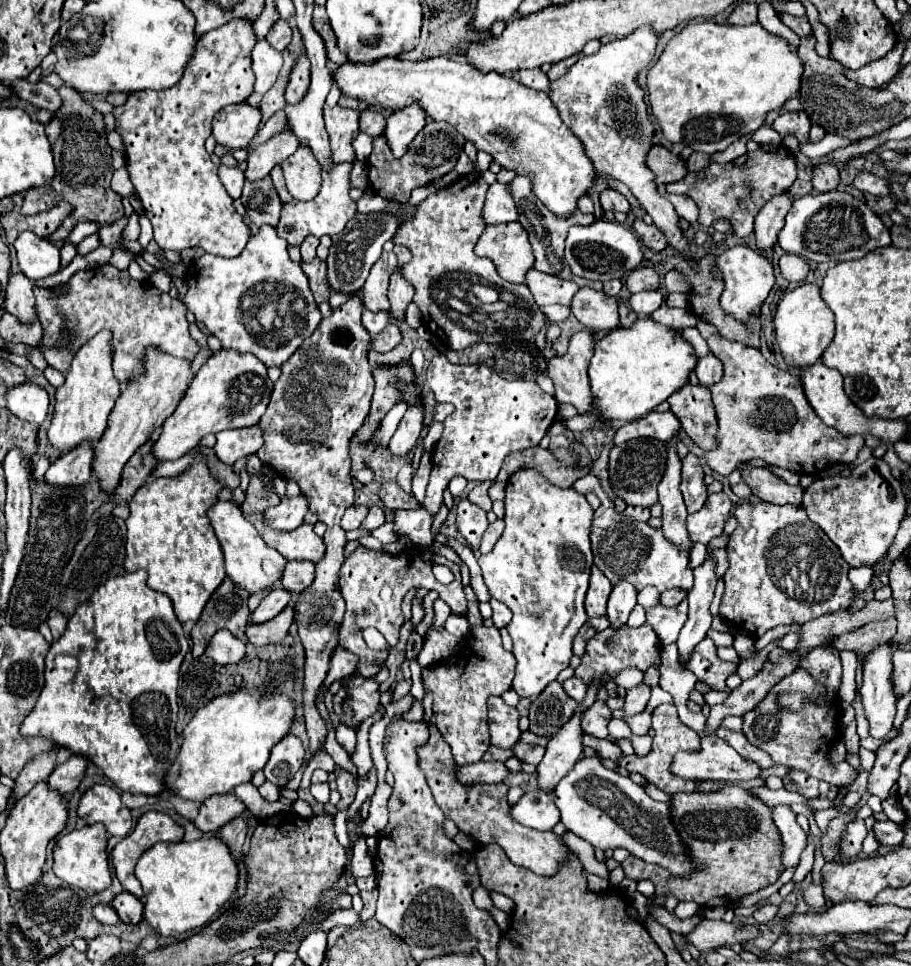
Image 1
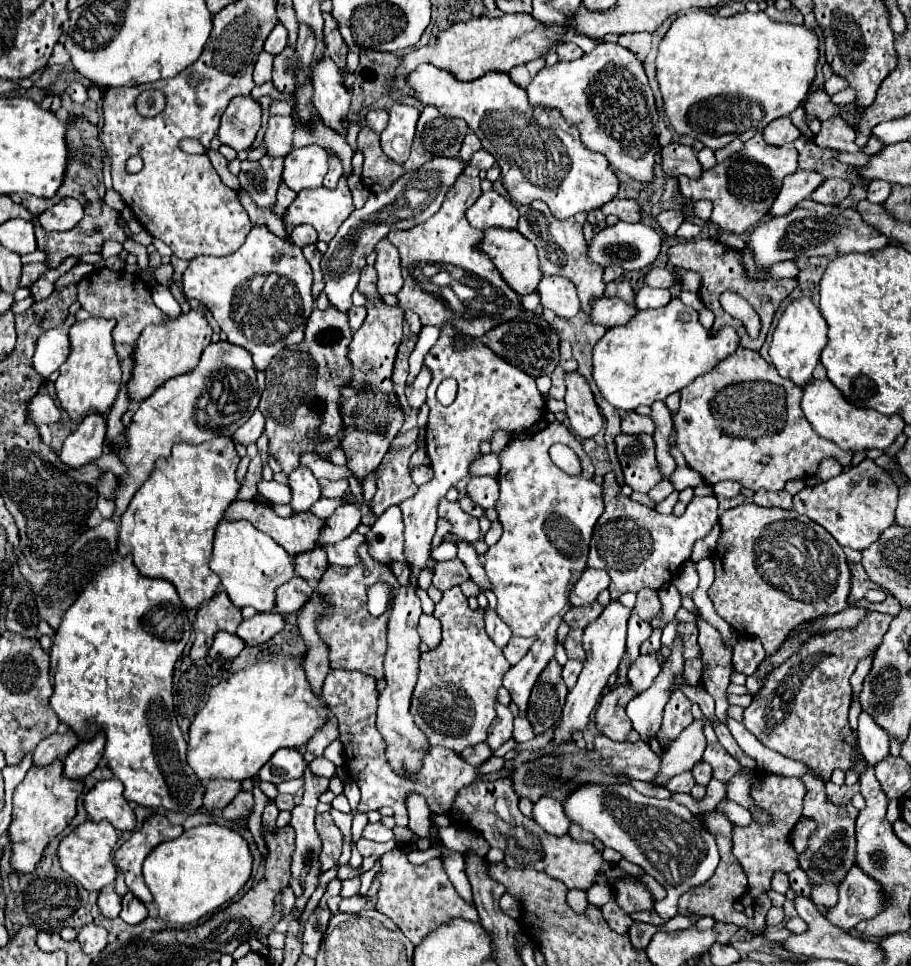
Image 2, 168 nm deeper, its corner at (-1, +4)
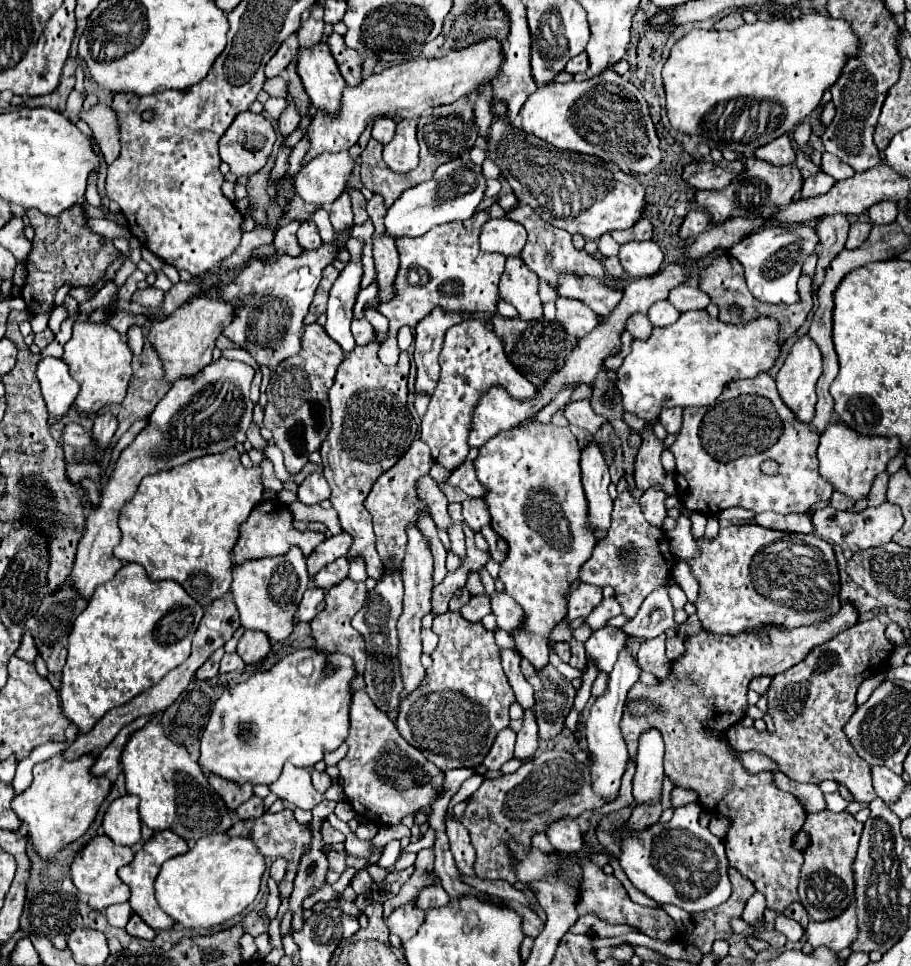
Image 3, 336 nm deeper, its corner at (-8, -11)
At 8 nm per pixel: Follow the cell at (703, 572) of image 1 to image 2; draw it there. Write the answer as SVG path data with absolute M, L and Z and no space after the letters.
M677 637L671 647L671 655L663 671L657 675L655 683L647 691L633 697L627 705L627 717L631 719L633 729L641 735L643 741L649 741L649 737L653 737L661 727L663 707L669 701L671 693L677 689L679 675L683 675L683 649L683 637Z

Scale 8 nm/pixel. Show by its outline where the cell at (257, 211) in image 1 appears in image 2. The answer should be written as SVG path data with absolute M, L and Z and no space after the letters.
M261 157L259 161L243 161L239 183L251 195L251 199L261 209L273 209L277 187L281 183L283 173L283 159Z

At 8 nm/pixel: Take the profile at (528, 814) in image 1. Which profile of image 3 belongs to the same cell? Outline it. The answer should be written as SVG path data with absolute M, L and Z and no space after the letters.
M558 820L558 824L550 824L546 834L560 854L574 854L582 848L582 832L576 820Z

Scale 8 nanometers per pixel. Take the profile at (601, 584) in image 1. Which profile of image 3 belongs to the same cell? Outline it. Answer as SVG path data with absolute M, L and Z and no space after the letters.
M580 582L568 594L568 614L566 618L572 622L576 618L586 618L598 604L602 602L602 588Z

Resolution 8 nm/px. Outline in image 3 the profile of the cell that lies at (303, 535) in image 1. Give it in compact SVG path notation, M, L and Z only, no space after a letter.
M262 500L260 504L256 504L254 512L250 512L248 520L240 528L240 540L234 548L234 564L244 564L246 560L258 560L258 558L266 558L266 556L278 556L278 554L284 554L294 544L302 546L304 556L308 556L324 540L324 534L310 532L310 530L306 530L306 532L296 530L292 526L290 516L292 516L290 508L286 504L282 504L280 500Z

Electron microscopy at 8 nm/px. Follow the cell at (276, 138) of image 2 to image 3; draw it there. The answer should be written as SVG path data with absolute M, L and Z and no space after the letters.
M288 94L286 96L286 108L284 108L284 112L280 114L280 118L278 118L278 130L280 130L280 134L290 134L290 132L294 132L296 130L296 126L300 124L300 114L298 114L298 108L296 108L296 104L292 102L292 96Z

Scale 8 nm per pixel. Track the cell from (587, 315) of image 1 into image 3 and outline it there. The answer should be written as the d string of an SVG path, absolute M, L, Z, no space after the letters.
M634 314L630 320L628 320L628 332L634 336L634 338L640 338L640 340L646 340L650 338L654 326L650 324L648 316L646 314Z

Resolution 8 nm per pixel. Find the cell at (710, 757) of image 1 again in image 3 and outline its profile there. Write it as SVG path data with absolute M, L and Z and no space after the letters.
M546 750L528 762L524 762L514 774L484 780L478 792L472 794L460 822L468 828L472 846L476 850L474 874L488 880L516 882L516 856L508 848L508 840L518 842L524 848L532 846L532 836L546 832L546 828L560 818L576 818L584 810L594 810L606 802L594 796L590 788L590 772L586 764L580 764L572 752Z

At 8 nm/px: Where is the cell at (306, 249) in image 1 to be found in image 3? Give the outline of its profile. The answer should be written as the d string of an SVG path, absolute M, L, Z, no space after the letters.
M306 220L300 224L300 230L298 230L298 242L304 250L310 250L310 248L318 248L318 244L322 242L322 238L318 236L318 228L314 226L314 222Z

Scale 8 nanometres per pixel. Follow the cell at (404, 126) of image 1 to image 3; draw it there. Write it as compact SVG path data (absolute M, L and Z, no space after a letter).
M404 118L398 122L396 136L384 146L384 162L394 172L410 172L418 166L418 140L416 120Z

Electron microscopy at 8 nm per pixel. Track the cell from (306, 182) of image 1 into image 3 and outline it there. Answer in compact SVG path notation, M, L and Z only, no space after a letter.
M324 152L308 162L294 180L298 196L316 206L332 204L352 178L356 162L348 152Z

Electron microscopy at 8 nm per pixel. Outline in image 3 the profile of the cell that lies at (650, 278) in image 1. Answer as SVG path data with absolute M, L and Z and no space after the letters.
M678 286L674 290L670 290L668 296L670 304L674 304L674 308L678 308L680 312L688 312L688 310L704 310L710 304L710 296L706 292L702 292L700 288L692 288L692 286Z

